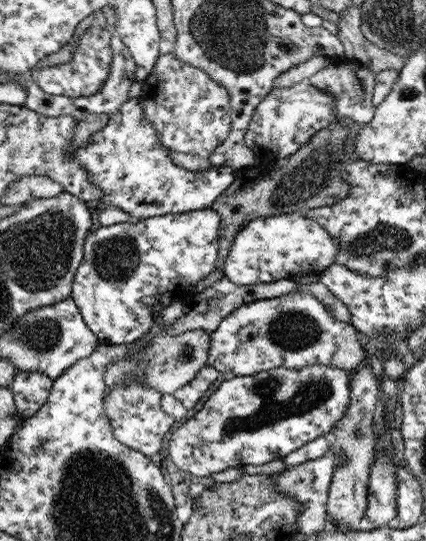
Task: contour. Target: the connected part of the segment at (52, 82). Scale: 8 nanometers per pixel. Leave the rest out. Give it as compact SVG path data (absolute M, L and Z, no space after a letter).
M88 28L79 38L79 44L71 60L61 66L34 67L31 69L32 81L50 95L84 97L94 95L108 79L111 70L113 51L111 48L111 29Z

